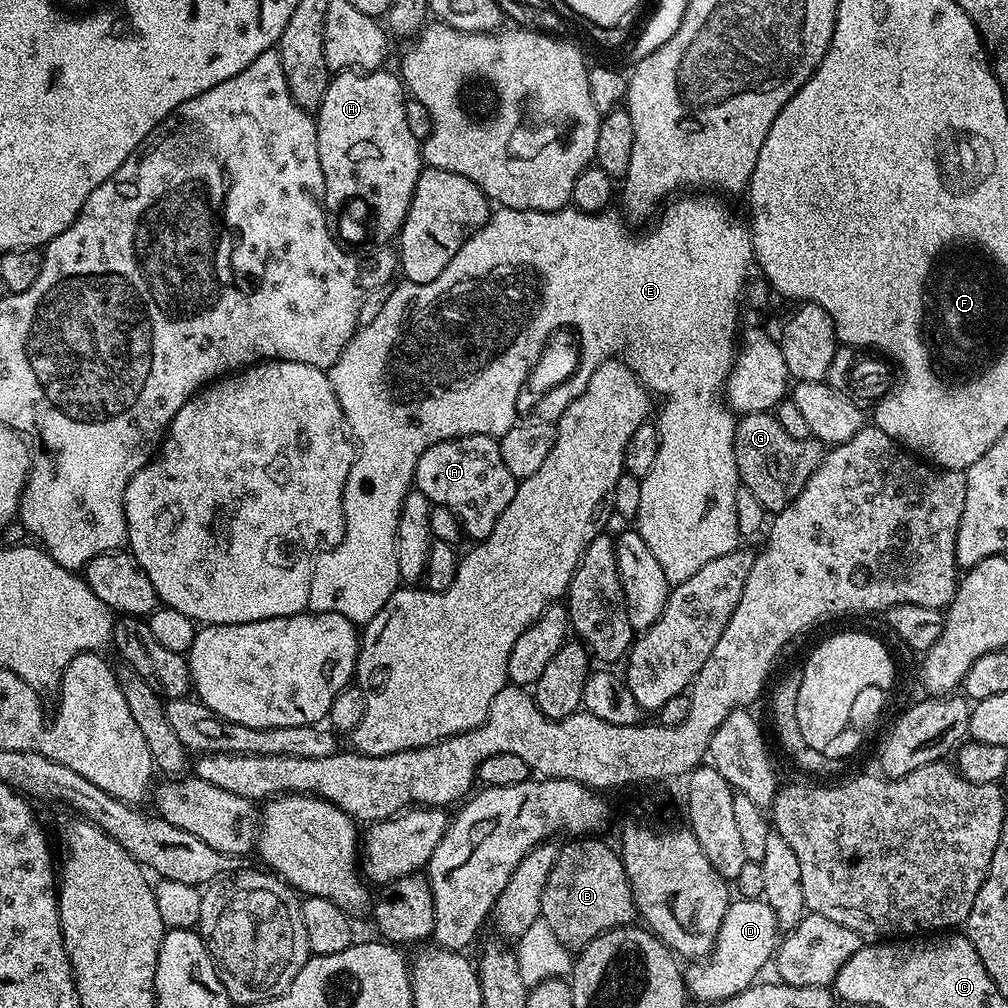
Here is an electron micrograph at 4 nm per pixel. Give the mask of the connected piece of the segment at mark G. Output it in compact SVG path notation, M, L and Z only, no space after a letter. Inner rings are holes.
M772 412L745 413L736 424L735 464L740 483L762 502L765 511L772 514L780 512L791 500L791 483L798 486L812 476L825 451L826 446L816 437L791 437Z

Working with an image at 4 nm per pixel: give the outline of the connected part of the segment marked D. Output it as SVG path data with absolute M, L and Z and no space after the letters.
M733 899L726 910L726 918L722 918L720 933L712 951L689 963L692 965L684 972L687 995L691 999L693 996L696 1000L705 1000L708 1006L712 1006L717 1000L737 996L742 990L752 987L764 963L775 957L781 932L775 912L765 899Z

